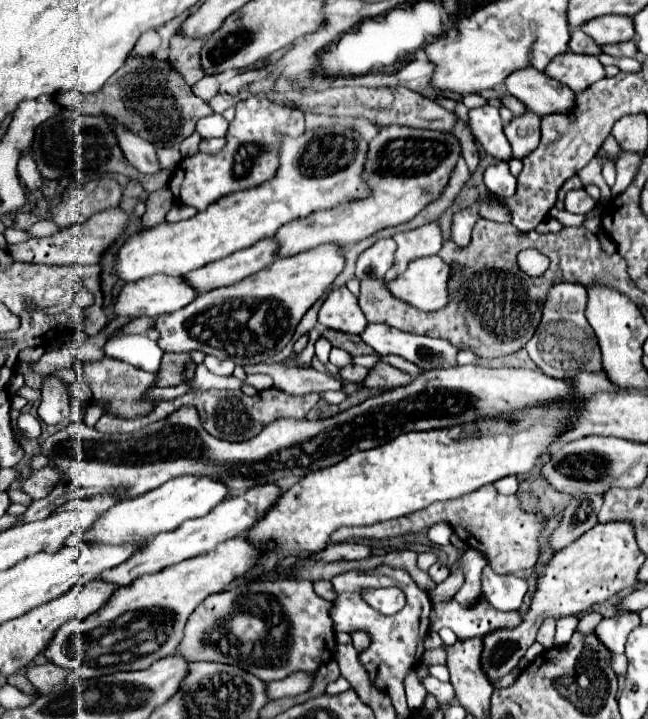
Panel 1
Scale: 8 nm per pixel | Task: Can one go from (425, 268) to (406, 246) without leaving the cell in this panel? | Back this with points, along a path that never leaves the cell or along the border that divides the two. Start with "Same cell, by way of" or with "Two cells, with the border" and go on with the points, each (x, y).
Two cells, with the border (385, 280), (394, 280), (397, 276), (400, 276), (408, 268), (411, 260), (438, 255)

